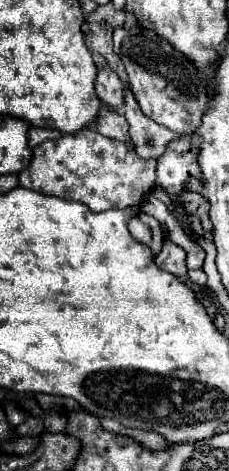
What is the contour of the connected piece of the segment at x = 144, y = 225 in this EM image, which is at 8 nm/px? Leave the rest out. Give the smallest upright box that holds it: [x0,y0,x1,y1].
[128,212,164,252]

